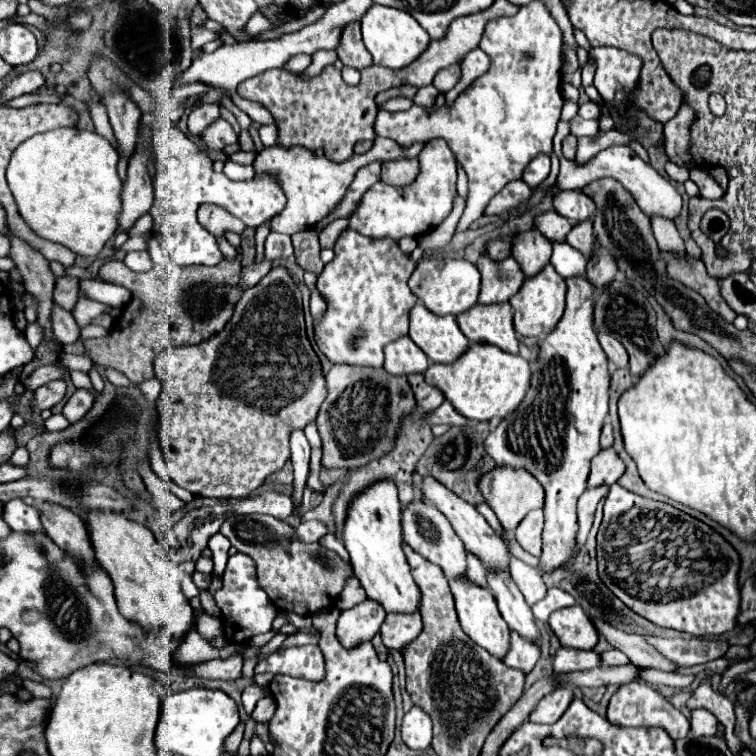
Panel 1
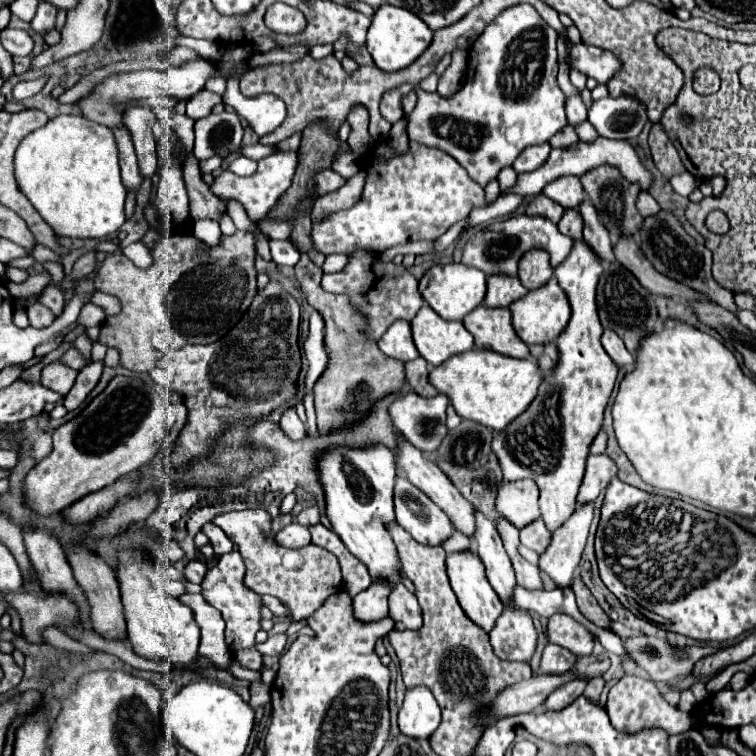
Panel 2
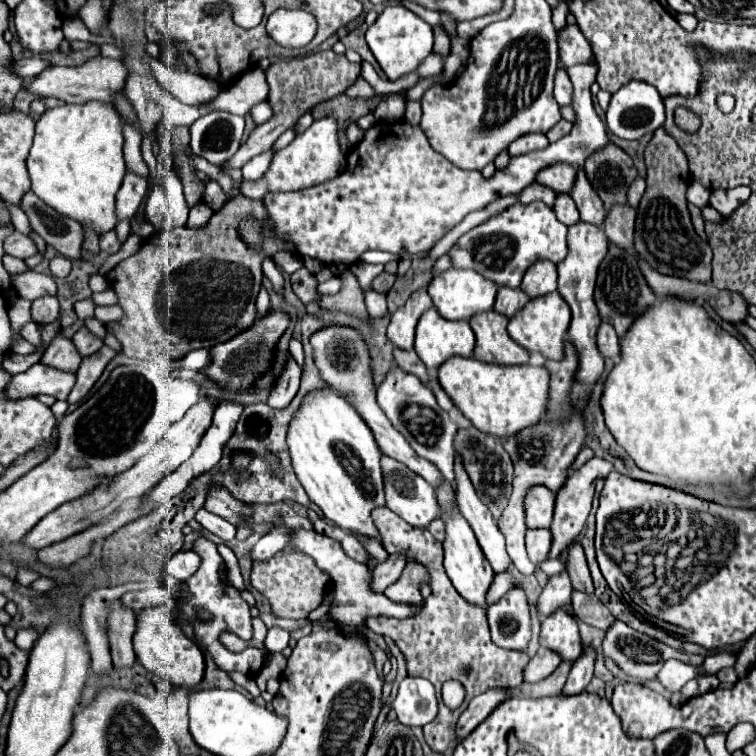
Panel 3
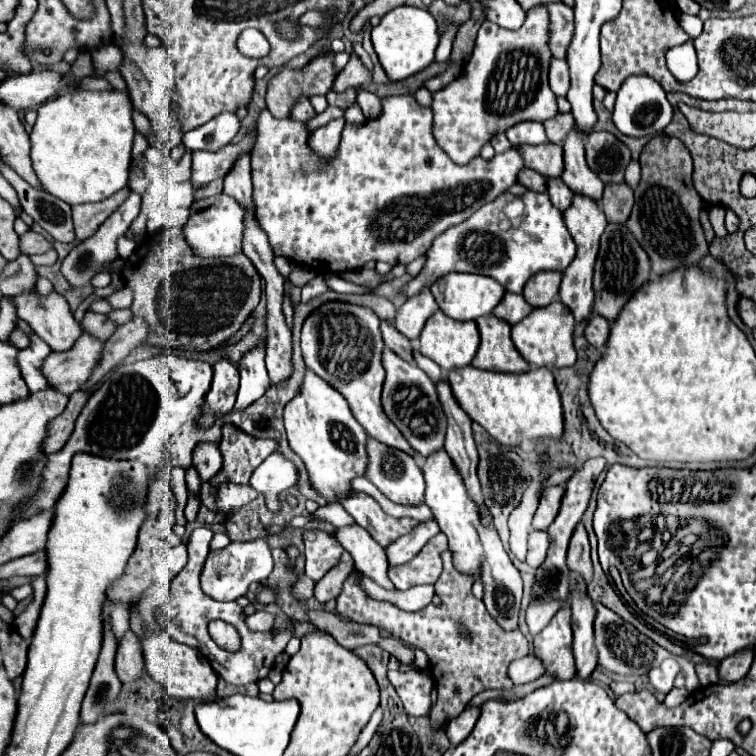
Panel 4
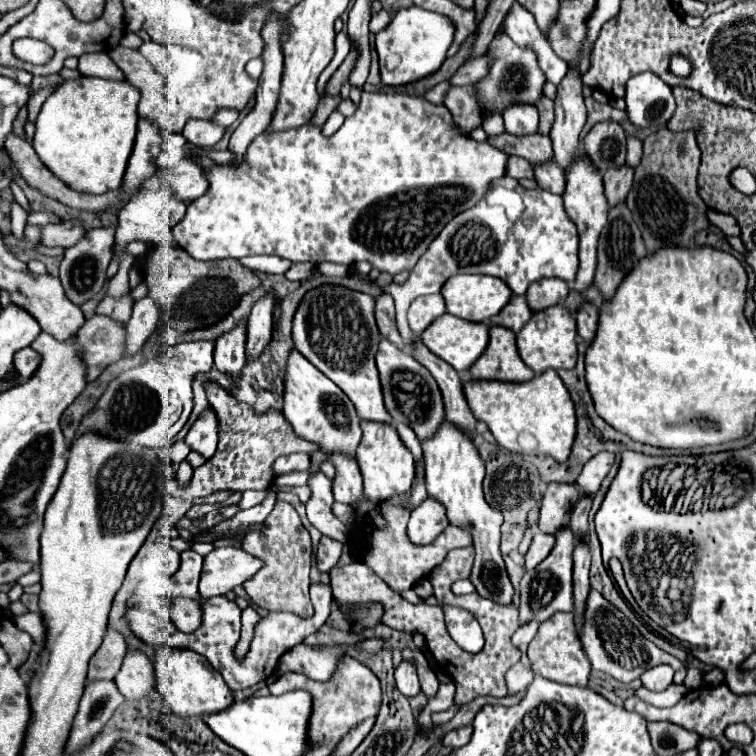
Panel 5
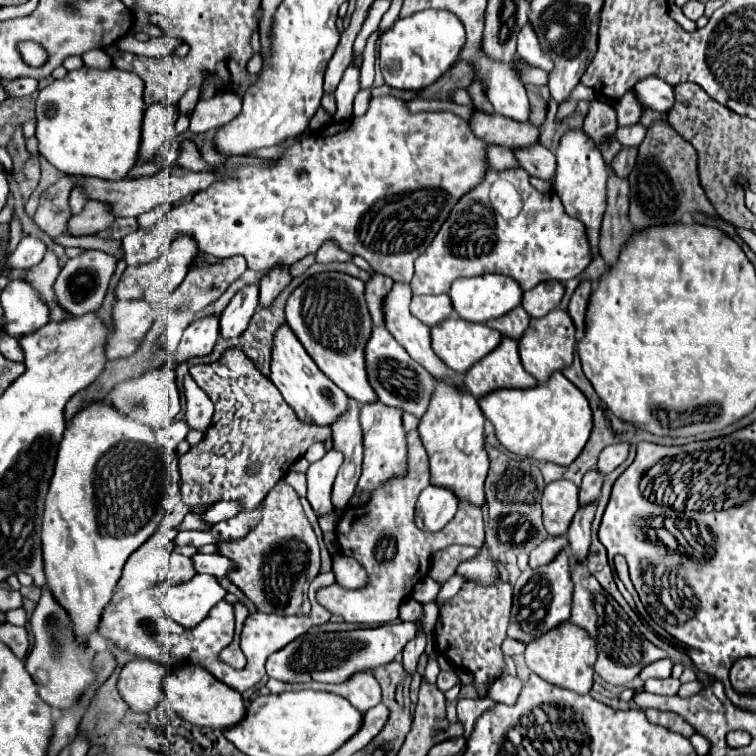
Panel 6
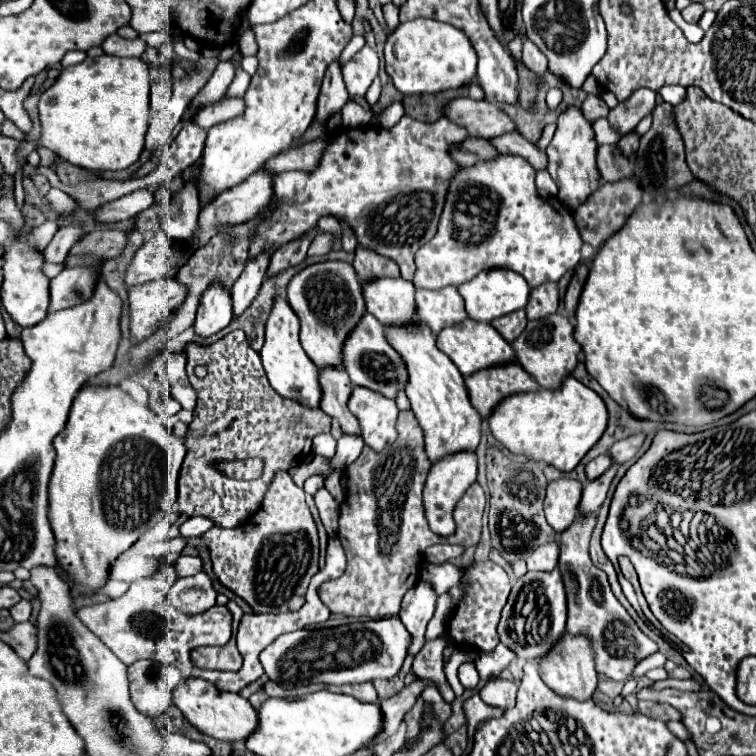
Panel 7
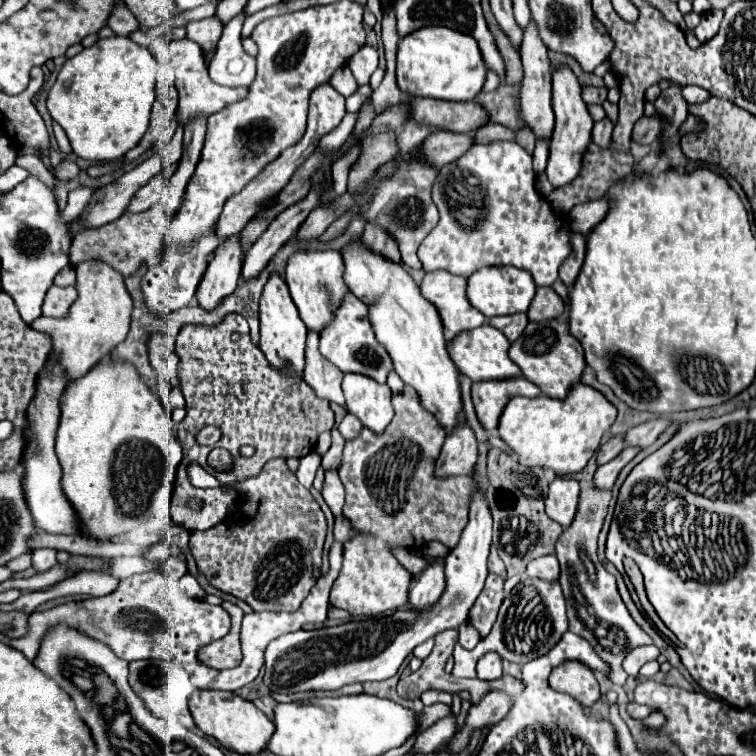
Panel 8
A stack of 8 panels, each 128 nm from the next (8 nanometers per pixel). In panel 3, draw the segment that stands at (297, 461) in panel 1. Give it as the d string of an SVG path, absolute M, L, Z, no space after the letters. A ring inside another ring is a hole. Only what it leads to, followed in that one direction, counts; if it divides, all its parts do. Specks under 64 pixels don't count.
M290 358L288 364L286 364L284 374L278 378L278 382L274 384L274 388L270 392L268 404L272 408L276 408L276 410L288 408L290 402L294 400L296 392L298 392L298 386L300 386L300 368L294 362L294 358Z

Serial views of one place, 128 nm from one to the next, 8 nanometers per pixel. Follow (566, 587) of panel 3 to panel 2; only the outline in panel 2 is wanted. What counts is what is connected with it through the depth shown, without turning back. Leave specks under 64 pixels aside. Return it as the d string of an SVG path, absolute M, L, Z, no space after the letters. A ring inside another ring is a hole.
M594 502L578 506L570 520L564 522L562 528L552 536L552 544L544 554L540 554L538 568L544 570L558 586L570 586L578 562L588 538L590 522L594 518Z

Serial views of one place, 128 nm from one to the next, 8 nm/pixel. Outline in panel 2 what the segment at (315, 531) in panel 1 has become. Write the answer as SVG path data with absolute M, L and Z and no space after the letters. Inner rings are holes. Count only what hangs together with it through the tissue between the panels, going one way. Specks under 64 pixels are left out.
M292 522L284 530L276 532L276 542L280 546L286 546L286 548L302 548L302 546L310 544L310 532L306 526Z

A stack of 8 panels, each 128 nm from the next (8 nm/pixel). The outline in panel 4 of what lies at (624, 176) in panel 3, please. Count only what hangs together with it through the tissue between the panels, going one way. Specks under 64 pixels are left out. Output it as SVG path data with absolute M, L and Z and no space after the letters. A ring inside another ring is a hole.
M592 132L586 142L586 162L606 186L622 184L624 170L630 164L630 150L610 132Z

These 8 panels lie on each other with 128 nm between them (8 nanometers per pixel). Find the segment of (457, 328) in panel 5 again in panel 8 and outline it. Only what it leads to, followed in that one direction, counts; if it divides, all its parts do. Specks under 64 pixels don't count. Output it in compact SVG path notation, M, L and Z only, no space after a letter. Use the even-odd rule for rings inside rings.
M482 324L480 328L460 332L460 336L456 336L456 340L452 340L448 344L448 354L450 354L452 362L456 364L456 368L464 376L468 376L472 382L504 380L504 378L520 376L520 368L508 358L508 348L510 348L510 342L506 340L506 336L500 330L492 328L490 324Z

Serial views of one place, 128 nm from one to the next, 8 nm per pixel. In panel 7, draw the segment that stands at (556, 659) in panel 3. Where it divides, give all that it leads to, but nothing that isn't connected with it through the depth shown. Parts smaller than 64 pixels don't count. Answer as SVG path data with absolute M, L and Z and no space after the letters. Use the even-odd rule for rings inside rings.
M494 678L480 690L480 698L490 706L508 710L516 704L516 690L518 690L516 682L506 678Z

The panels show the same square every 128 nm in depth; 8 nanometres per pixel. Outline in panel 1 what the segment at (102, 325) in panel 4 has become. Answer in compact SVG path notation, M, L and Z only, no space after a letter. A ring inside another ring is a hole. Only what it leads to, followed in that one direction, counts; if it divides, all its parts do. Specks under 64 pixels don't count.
M40 366L40 368L36 368L36 370L24 380L24 388L26 388L26 390L36 390L36 388L48 384L50 380L62 378L62 374L64 374L64 370L58 368L58 366Z

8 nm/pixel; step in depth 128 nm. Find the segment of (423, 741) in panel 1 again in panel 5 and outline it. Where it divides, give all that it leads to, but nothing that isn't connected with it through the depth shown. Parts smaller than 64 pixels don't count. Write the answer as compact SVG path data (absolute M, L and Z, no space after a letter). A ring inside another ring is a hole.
M402 662L396 668L394 680L396 680L396 688L404 696L412 698L412 696L418 696L420 694L420 682L418 682L418 676L416 676L416 668L410 662Z

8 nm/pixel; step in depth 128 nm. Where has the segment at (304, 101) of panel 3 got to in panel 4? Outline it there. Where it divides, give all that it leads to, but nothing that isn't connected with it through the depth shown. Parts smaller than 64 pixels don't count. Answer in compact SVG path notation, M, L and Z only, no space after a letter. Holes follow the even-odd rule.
M334 52L316 56L306 66L294 70L294 68L282 68L270 82L266 92L266 106L272 112L274 118L290 118L292 104L300 100L300 96L312 98L314 94L328 94L332 90L332 84L336 80L336 68L334 68ZM250 134L242 142L226 145L226 148L216 152L192 152L192 182L198 188L202 188L216 178L224 178L226 172L234 166L236 156L252 152L254 144L256 144L256 134Z

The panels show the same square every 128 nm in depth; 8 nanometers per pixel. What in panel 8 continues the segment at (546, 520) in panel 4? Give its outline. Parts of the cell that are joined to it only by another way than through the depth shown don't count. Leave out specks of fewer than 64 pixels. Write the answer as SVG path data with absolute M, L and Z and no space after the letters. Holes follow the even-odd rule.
M556 478L546 496L546 512L562 528L568 528L576 514L580 484L574 478Z

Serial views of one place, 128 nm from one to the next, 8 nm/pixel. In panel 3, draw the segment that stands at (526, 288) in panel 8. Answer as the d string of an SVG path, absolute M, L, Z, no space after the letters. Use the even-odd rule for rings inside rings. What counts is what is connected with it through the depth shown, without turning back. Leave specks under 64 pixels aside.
M450 268L450 270L432 278L432 282L428 286L428 294L430 294L438 314L442 318L446 318L446 320L470 320L478 312L492 310L494 300L496 300L496 288L498 286L492 284L492 280L480 276L478 272Z

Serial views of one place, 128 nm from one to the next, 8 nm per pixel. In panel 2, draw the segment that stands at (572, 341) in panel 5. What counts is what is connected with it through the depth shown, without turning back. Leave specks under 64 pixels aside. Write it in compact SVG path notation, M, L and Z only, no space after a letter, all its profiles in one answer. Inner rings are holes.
M552 276L552 280L548 280L548 284L544 288L530 290L524 298L512 302L510 312L512 312L514 330L526 344L544 344L544 342L556 340L560 336L560 330L564 330L570 320L568 296L564 296L564 292L562 292L560 284L556 284L554 276Z

